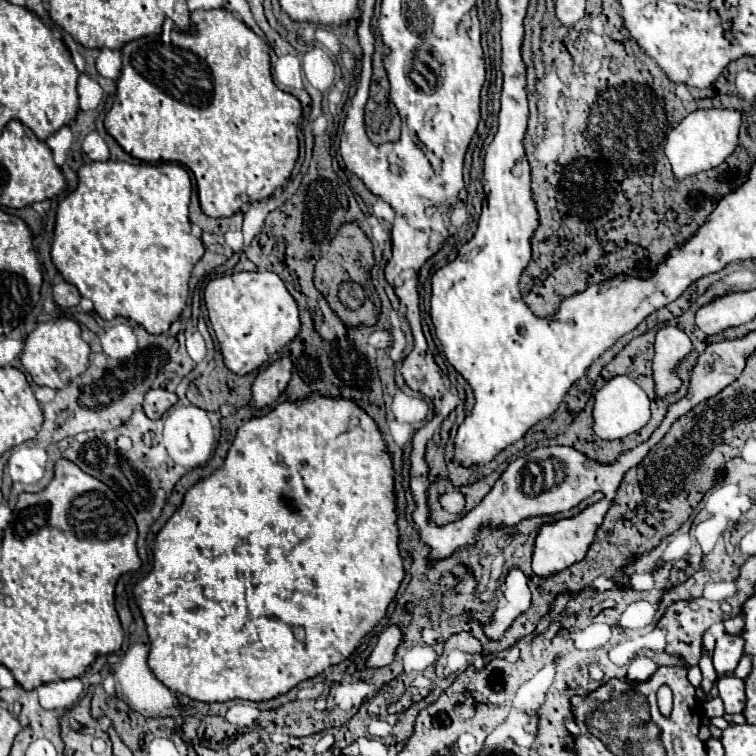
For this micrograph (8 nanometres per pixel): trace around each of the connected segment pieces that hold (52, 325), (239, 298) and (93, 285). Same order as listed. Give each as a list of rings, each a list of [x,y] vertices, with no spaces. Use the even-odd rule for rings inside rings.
[[[59,318],[55,322],[37,324],[37,328],[27,336],[25,348],[21,352],[21,362],[31,374],[37,386],[63,388],[69,380],[83,374],[89,366],[89,344],[81,338],[79,324],[69,318]]]
[[[235,272],[207,284],[203,300],[215,330],[225,366],[235,374],[247,374],[263,366],[299,332],[299,310],[281,278],[273,272]]]
[[[91,162],[85,164],[77,170],[77,188],[67,194],[57,208],[57,224],[55,224],[55,236],[53,236],[53,246],[51,246],[51,258],[53,264],[57,266],[59,274],[63,276],[65,282],[75,284],[77,290],[81,292],[83,298],[89,298],[95,306],[97,316],[101,316],[103,320],[113,320],[115,316],[123,316],[129,320],[135,320],[139,326],[143,326],[149,334],[161,334],[167,332],[171,322],[179,318],[181,310],[185,308],[187,302],[187,282],[189,282],[189,274],[193,270],[193,266],[201,260],[205,248],[201,244],[201,238],[195,238],[191,234],[191,222],[189,222],[189,198],[191,198],[191,178],[187,174],[187,170],[181,164],[173,164],[173,162],[163,162],[163,164],[129,164],[129,162]]]

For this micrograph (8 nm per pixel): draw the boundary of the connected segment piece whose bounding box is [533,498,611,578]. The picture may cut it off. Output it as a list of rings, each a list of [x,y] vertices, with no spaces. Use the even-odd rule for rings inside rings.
[[[605,498],[603,502],[595,502],[587,508],[583,508],[581,512],[577,512],[575,516],[571,518],[557,518],[553,522],[543,522],[539,528],[537,528],[537,536],[535,536],[535,548],[533,548],[533,572],[537,576],[553,576],[561,570],[567,568],[567,564],[575,564],[573,562],[573,550],[587,550],[593,536],[595,536],[595,530],[599,528],[599,524],[603,522],[603,516],[605,512],[609,510],[611,502]]]

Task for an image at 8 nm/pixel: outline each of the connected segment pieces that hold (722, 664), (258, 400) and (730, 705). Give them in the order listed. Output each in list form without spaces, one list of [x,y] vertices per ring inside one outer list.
[[[725,632],[721,638],[717,638],[713,650],[713,666],[717,674],[733,672],[741,656],[743,656],[743,636]]]
[[[281,356],[265,370],[261,370],[253,382],[253,400],[257,406],[267,406],[277,400],[277,396],[285,390],[291,378],[291,360],[289,356]]]
[[[735,674],[731,676],[719,676],[717,680],[717,690],[721,700],[725,702],[725,712],[729,714],[739,714],[745,706],[745,688],[743,680],[739,680]]]

